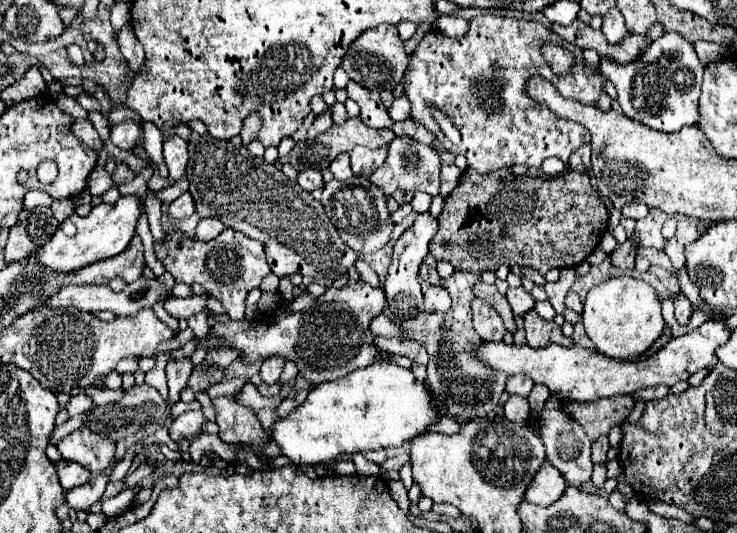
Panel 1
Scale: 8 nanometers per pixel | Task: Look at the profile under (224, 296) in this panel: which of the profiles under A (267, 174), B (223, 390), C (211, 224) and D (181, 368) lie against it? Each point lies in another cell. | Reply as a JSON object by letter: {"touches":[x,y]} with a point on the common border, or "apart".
{"A":{"touches":[254,240]},"B":"apart","C":{"touches":[211,240]},"D":"apart"}

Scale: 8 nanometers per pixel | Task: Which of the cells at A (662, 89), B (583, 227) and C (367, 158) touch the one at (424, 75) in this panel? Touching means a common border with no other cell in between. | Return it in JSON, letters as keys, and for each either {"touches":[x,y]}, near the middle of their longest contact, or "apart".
{"A":{"touches":[603,73]},"B":{"touches":[487,172]},"C":"apart"}

